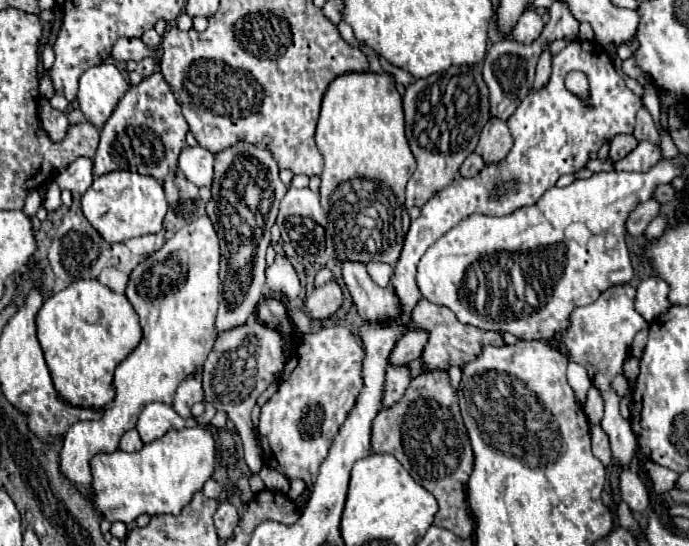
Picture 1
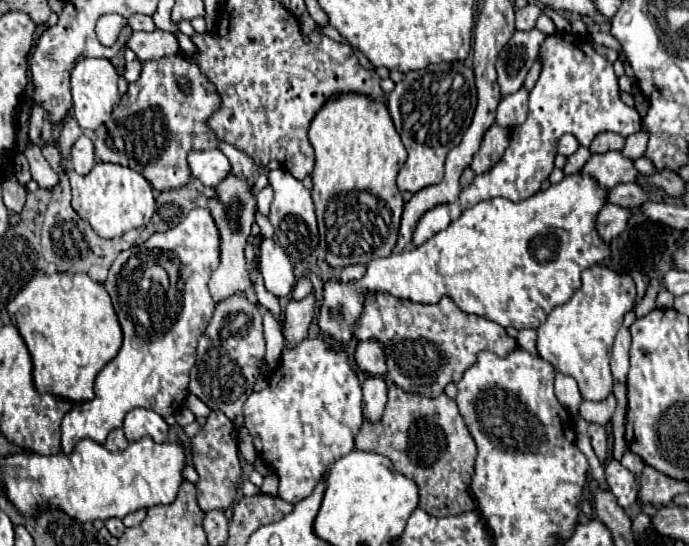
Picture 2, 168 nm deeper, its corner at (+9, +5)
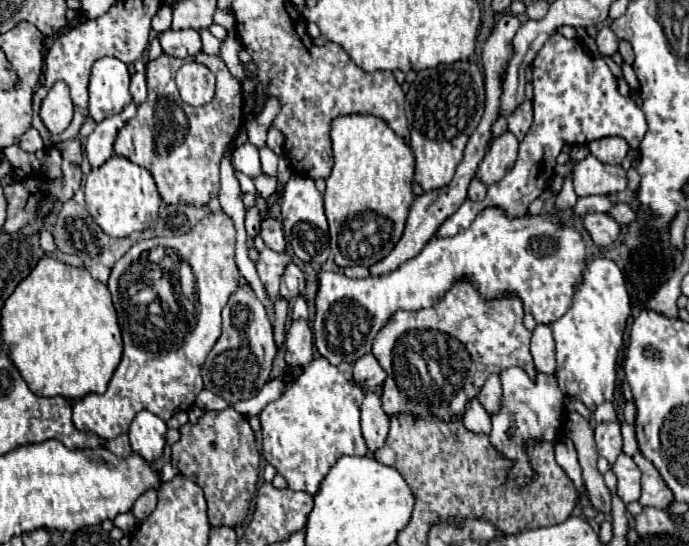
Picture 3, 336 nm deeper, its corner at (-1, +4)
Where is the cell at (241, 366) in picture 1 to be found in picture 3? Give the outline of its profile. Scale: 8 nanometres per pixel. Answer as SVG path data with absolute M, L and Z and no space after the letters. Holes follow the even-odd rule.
M248 284L240 286L222 310L222 336L218 338L202 366L204 386L228 402L250 400L270 380L274 356L276 344L270 318L262 302L256 298L254 290Z

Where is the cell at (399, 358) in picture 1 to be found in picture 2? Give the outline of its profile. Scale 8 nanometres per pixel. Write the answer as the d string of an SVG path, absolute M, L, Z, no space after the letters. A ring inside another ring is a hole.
M360 341L354 353L358 367L368 375L386 375L384 345L380 341Z

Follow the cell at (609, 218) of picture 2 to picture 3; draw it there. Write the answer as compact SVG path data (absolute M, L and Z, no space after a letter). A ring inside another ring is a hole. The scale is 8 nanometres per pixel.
M608 214L584 216L584 228L596 246L610 246L620 234L620 224Z

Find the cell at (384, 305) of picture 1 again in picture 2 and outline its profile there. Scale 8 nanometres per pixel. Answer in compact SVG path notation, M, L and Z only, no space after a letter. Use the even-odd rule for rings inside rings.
M364 293L364 309L360 321L356 321L354 335L358 341L382 341L388 377L398 387L426 397L438 397L448 383L456 383L480 351L488 349L504 357L516 347L516 339L508 337L504 327L484 317L462 313L450 297L442 297L436 305L426 305L398 299L390 293Z

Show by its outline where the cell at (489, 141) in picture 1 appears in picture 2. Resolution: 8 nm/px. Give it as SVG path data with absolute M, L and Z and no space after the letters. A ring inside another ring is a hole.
M492 125L488 129L488 133L484 133L482 145L472 159L470 167L474 169L474 173L488 171L502 157L502 153L508 147L508 141L510 141L510 131L500 127L500 125Z

